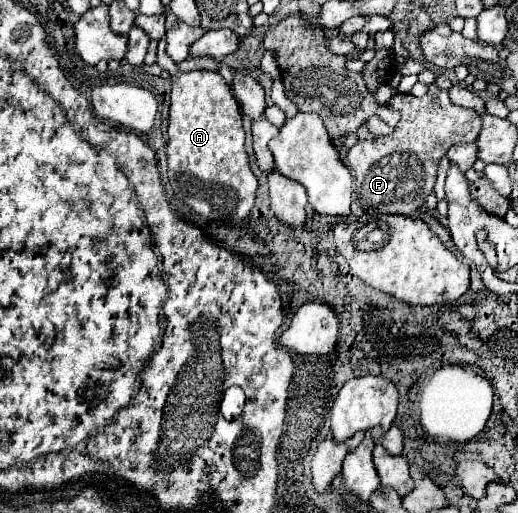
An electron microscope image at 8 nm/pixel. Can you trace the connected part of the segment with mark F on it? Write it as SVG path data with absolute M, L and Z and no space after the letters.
M429 84L425 96L415 98L411 94L397 94L389 100L389 106L401 112L401 120L391 136L377 140L357 140L345 158L351 168L357 196L365 212L369 214L405 214L421 208L427 194L435 186L439 160L453 144L473 142L481 132L481 118L467 108L455 106L449 100L449 92L435 84Z

